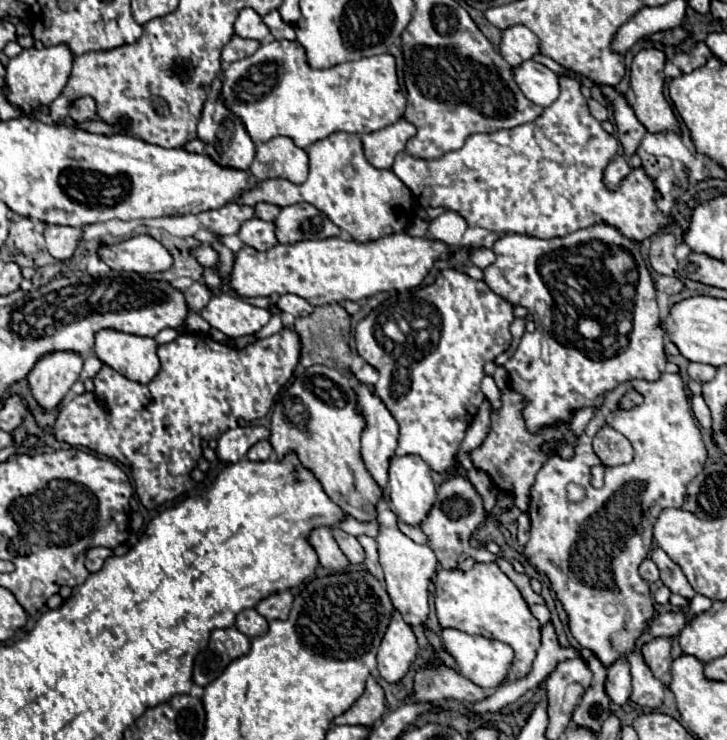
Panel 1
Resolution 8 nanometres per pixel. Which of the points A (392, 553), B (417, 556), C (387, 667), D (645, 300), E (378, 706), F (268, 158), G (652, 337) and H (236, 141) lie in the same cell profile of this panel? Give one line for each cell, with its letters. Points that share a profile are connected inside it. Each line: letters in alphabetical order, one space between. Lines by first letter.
A B
C
D G
E
F
H

